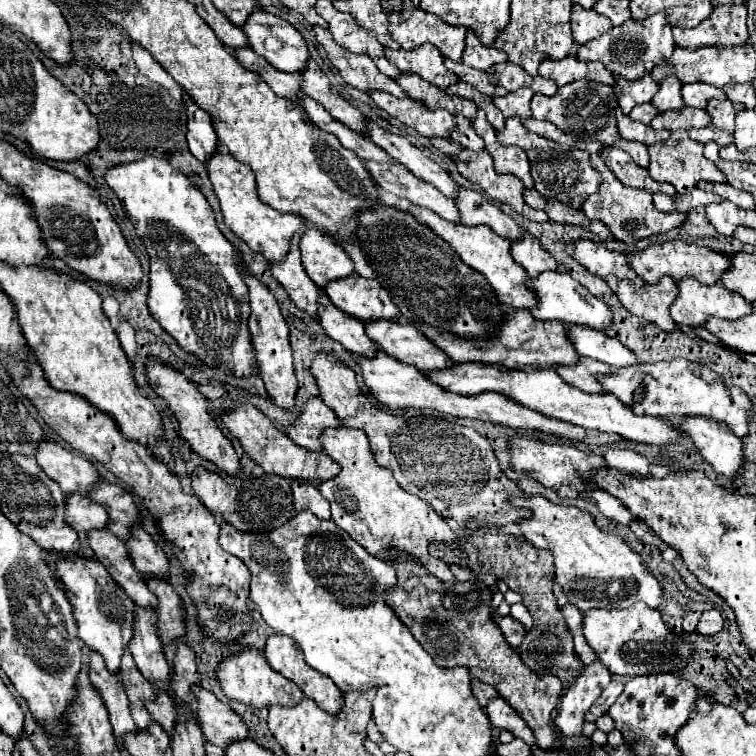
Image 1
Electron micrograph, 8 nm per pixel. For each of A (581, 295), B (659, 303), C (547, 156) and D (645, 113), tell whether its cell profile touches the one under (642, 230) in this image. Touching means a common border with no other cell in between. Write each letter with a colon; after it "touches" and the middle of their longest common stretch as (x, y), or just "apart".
A: apart
B: apart
C: touches (600, 180)
D: apart

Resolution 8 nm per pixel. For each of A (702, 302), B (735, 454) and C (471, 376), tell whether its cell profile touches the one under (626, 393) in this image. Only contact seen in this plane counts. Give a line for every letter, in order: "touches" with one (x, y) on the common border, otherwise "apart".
A: apart
B: touches (715, 420)
C: touches (631, 408)

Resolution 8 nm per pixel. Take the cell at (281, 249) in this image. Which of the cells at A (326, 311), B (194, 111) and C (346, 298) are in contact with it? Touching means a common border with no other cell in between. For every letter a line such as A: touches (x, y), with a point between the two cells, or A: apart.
A: apart
B: touches (211, 156)
C: apart

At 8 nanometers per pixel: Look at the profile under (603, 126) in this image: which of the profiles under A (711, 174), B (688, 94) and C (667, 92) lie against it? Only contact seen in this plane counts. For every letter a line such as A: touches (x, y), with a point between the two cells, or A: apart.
A: touches (648, 156)
B: apart
C: apart

